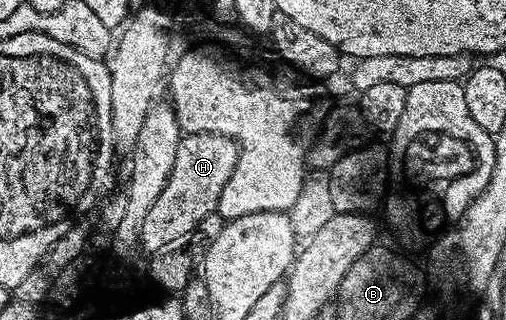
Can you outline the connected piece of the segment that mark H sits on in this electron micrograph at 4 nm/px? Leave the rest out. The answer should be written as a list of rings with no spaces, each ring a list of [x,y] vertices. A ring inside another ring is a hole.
[[[190,132],[180,137],[174,166],[169,180],[162,187],[162,194],[154,201],[154,206],[141,226],[139,247],[155,254],[179,245],[208,215],[216,212],[230,174],[238,162],[236,141],[213,132]]]

